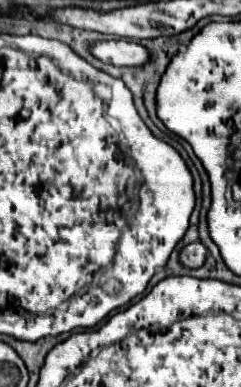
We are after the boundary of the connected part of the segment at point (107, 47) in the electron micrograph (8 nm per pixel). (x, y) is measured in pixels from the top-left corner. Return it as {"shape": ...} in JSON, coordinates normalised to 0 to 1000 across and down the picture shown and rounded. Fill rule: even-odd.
{"shape":[[[456,101],[456,106],[390,106],[373,111],[373,137],[465,168],[589,168],[614,158],[614,132],[581,111],[548,111],[523,101]]]}

